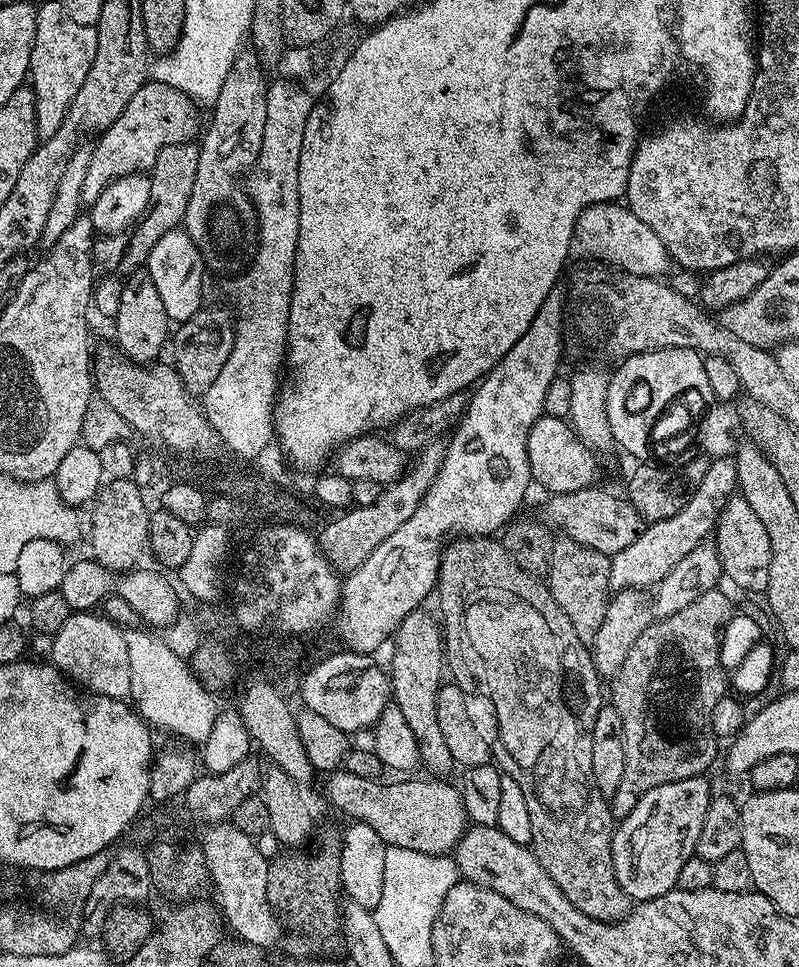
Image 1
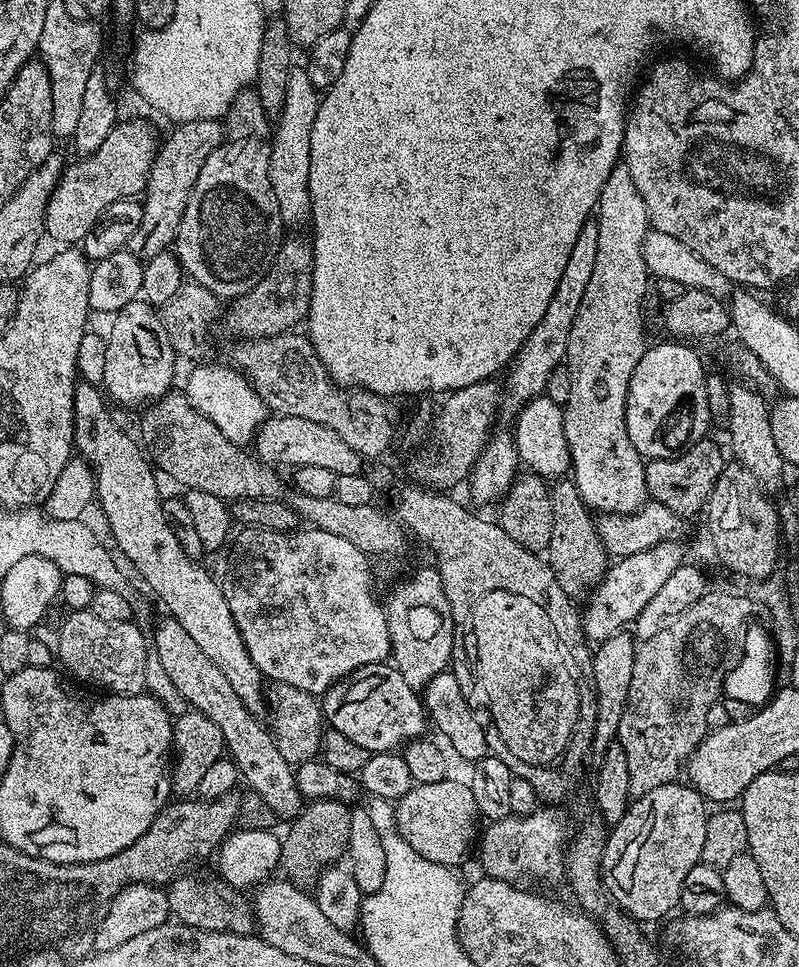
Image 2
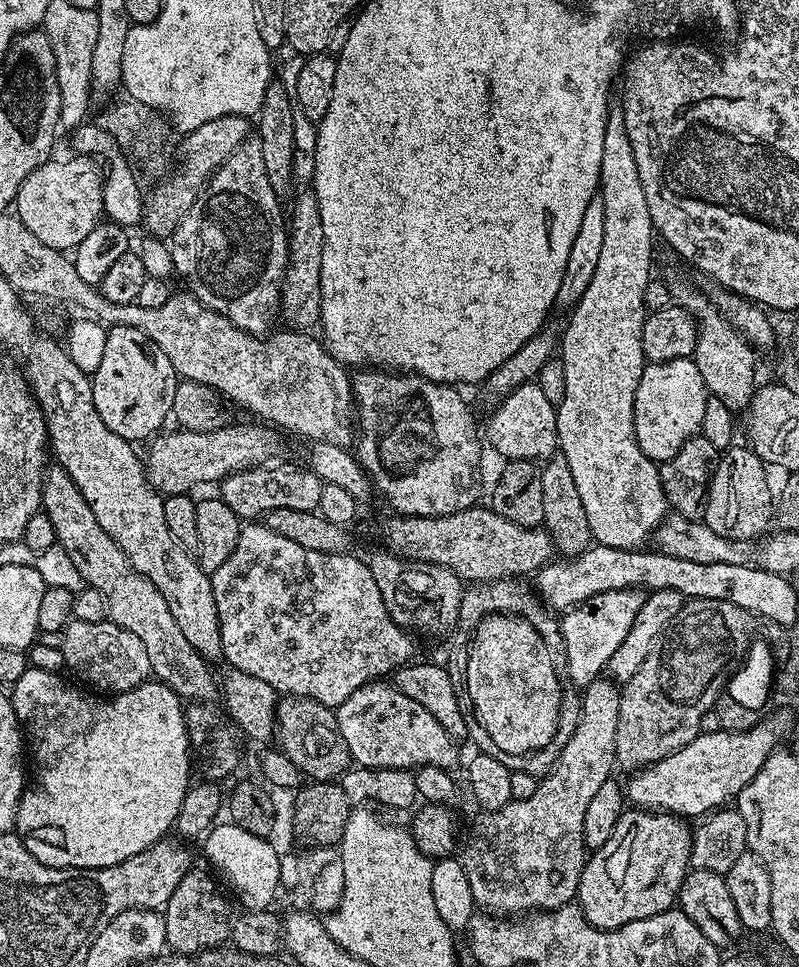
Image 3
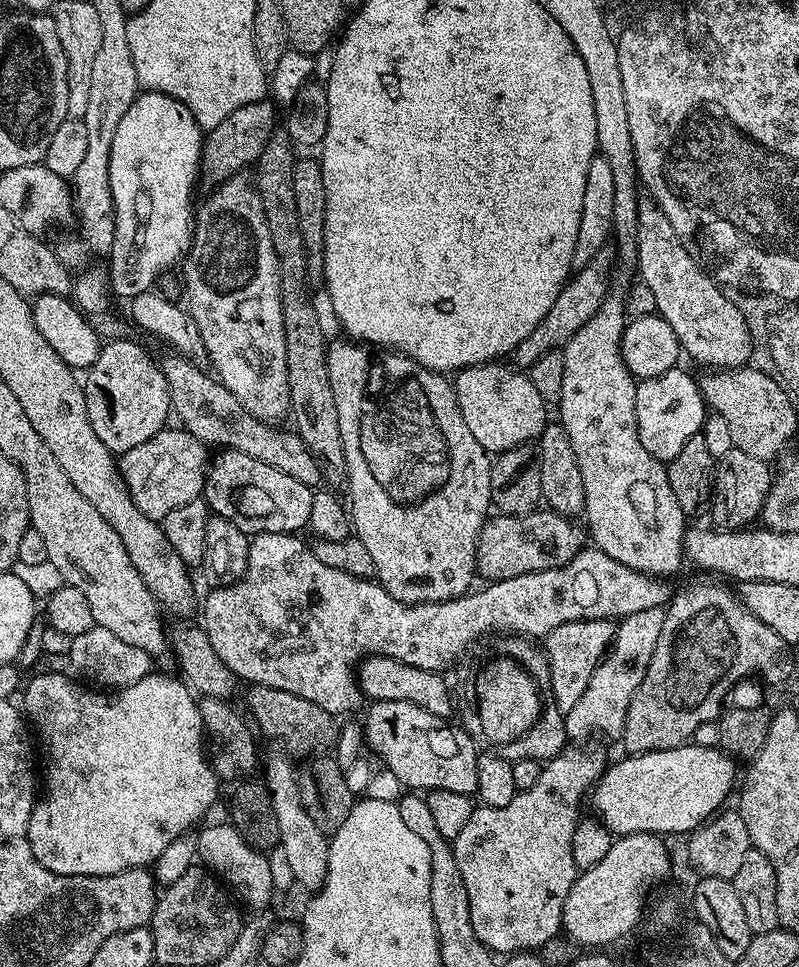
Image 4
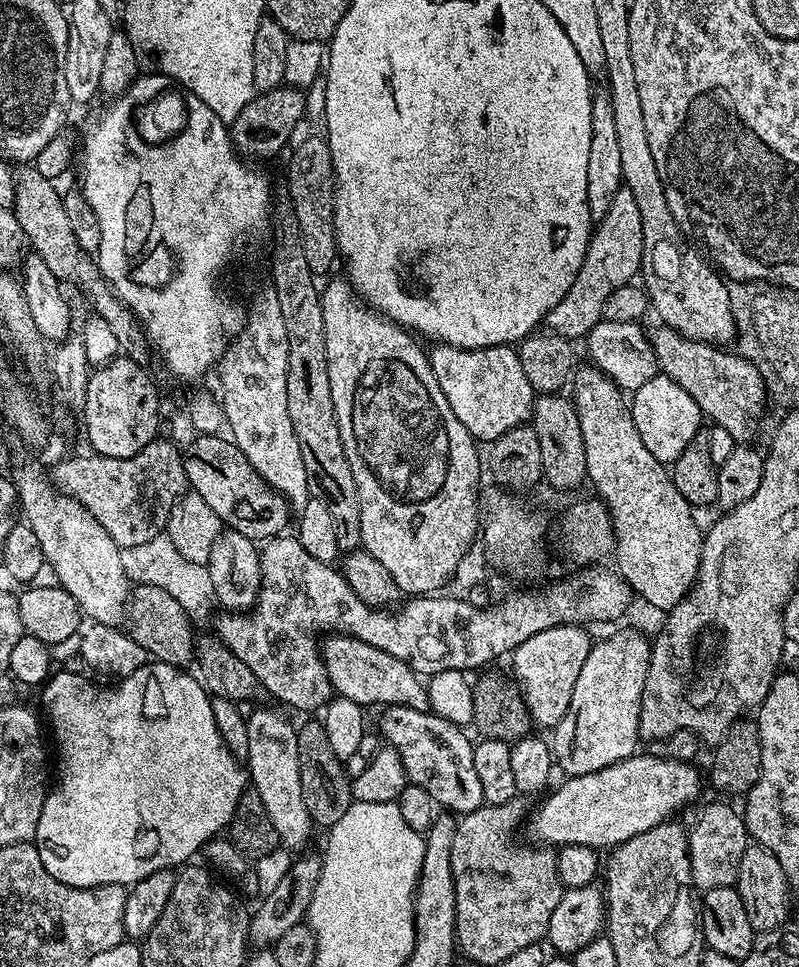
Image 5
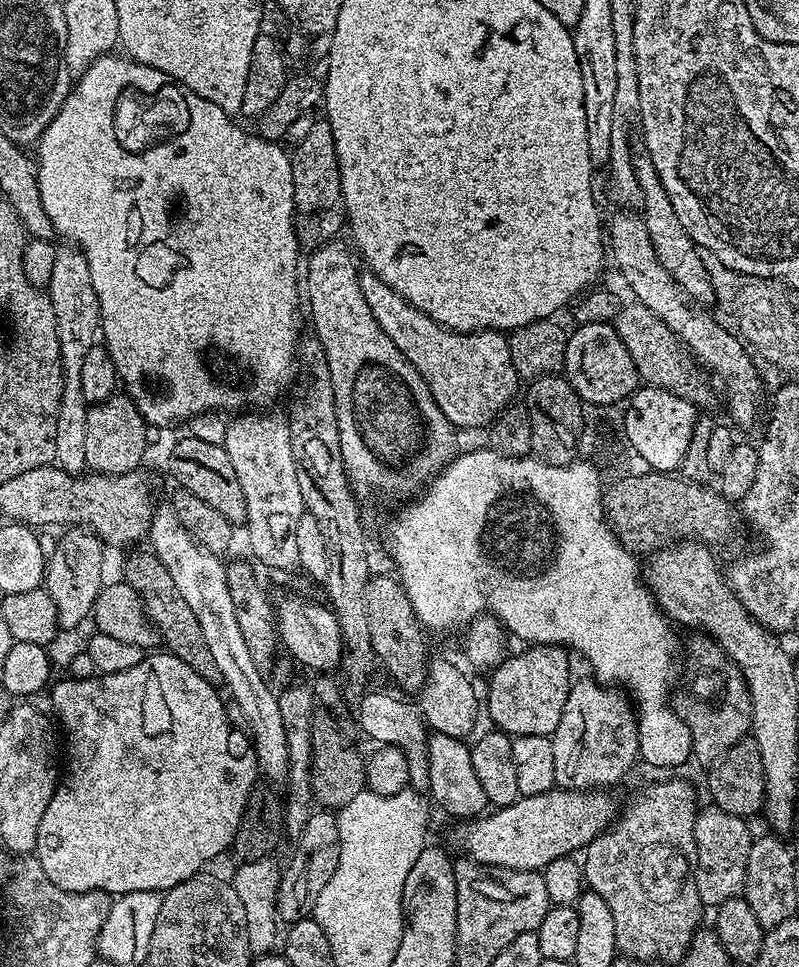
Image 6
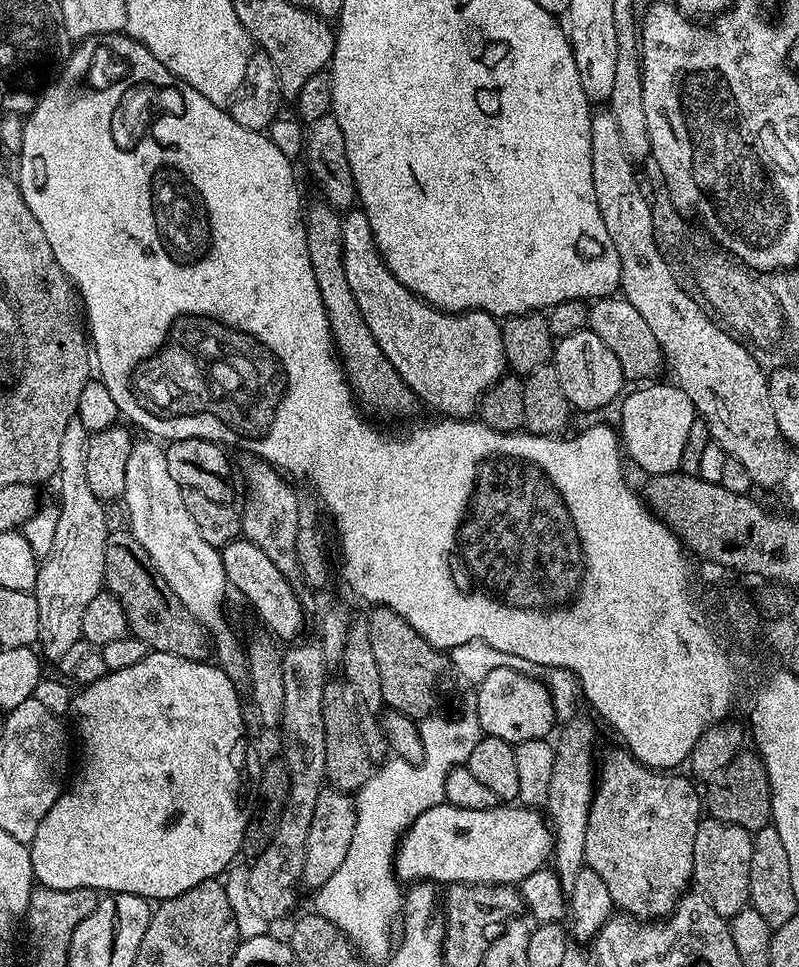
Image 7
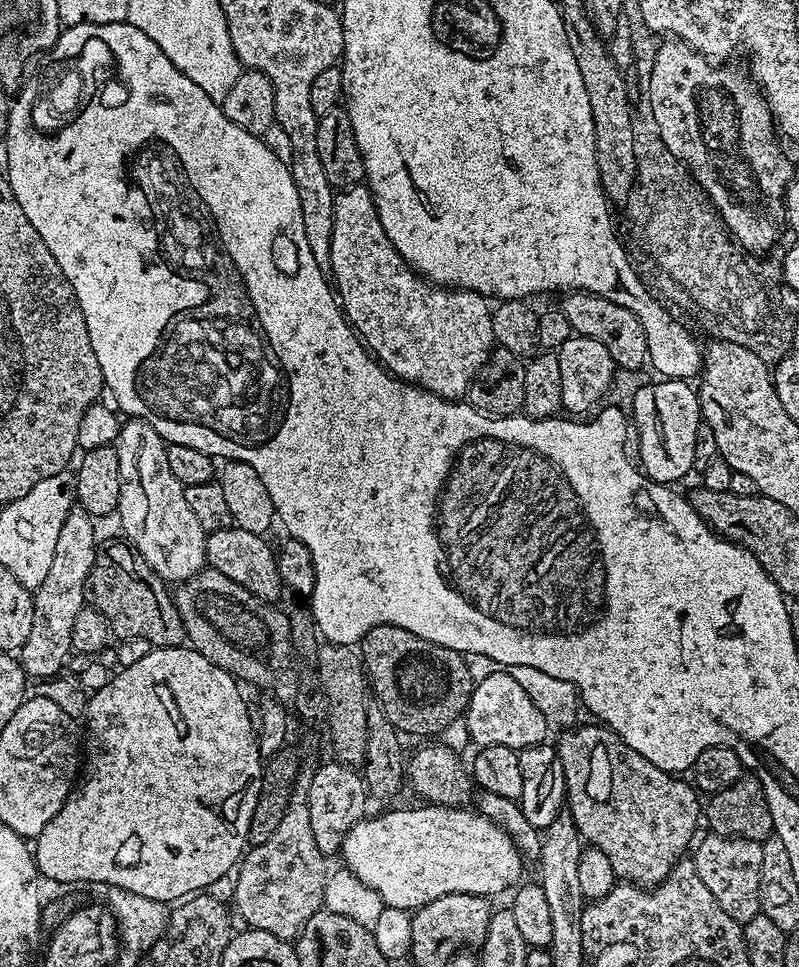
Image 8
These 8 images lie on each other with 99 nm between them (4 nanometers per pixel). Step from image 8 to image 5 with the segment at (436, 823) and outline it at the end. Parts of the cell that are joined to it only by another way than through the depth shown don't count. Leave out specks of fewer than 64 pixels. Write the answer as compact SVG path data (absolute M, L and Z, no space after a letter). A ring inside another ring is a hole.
M637 754L594 774L567 777L563 781L565 784L553 787L543 797L545 800L537 806L533 816L531 813L532 832L544 846L581 844L597 850L611 850L673 819L677 815L675 812L682 811L699 794L700 772L692 767L696 766L664 754Z

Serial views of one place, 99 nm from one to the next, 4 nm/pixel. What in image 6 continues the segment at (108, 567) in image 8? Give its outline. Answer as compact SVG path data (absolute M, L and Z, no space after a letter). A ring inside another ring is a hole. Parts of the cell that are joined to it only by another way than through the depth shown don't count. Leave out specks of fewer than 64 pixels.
M148 550L134 553L124 564L123 579L140 595L144 609L148 611L148 616L160 634L163 647L173 656L182 658L182 662L186 662L190 670L202 674L210 681L215 681L218 673L214 662L208 657L210 646L206 646L202 626L198 626L194 610L190 610L186 598L182 598L178 586L174 586L174 578L170 578L166 566L162 566L160 559Z

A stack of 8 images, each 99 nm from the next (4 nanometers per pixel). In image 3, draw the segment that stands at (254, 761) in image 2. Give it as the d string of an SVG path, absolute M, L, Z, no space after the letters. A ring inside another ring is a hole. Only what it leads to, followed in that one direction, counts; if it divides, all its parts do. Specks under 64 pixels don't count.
M52 466L45 471L42 512L50 518L59 547L63 548L70 562L77 568L85 585L103 598L107 619L130 631L143 643L147 657L150 658L151 675L185 701L215 701L218 682L208 670L209 661L200 656L198 650L190 646L190 642L186 642L182 630L178 630L178 622L174 622L174 614L170 614L170 606L166 606L166 598L162 598L154 582L138 574L118 542L114 542L114 538L110 538L110 534L98 526L94 510L90 510L78 486L64 468Z

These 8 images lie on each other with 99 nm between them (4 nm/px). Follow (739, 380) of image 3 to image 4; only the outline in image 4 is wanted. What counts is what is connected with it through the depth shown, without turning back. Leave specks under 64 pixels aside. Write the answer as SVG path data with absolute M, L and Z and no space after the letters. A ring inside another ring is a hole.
M651 198L638 199L634 264L640 267L639 279L650 286L654 294L656 312L677 334L685 357L705 364L703 367L708 370L742 368L751 361L748 359L753 359L752 328L743 310L712 279L692 249L682 242L682 238L678 238L678 230L674 230L670 218L662 214Z

